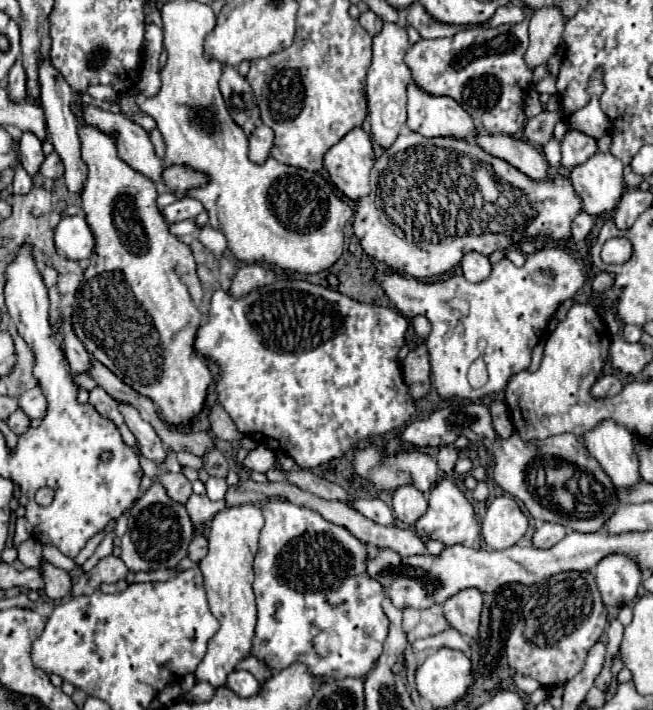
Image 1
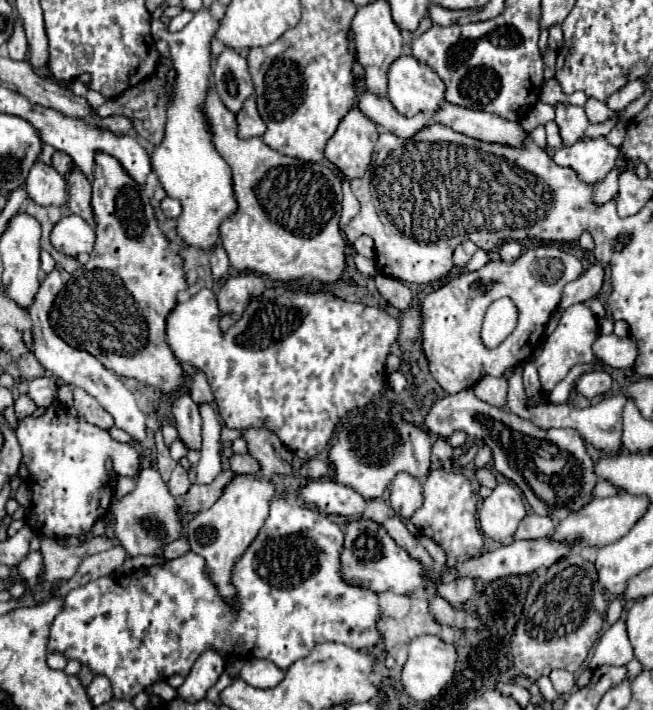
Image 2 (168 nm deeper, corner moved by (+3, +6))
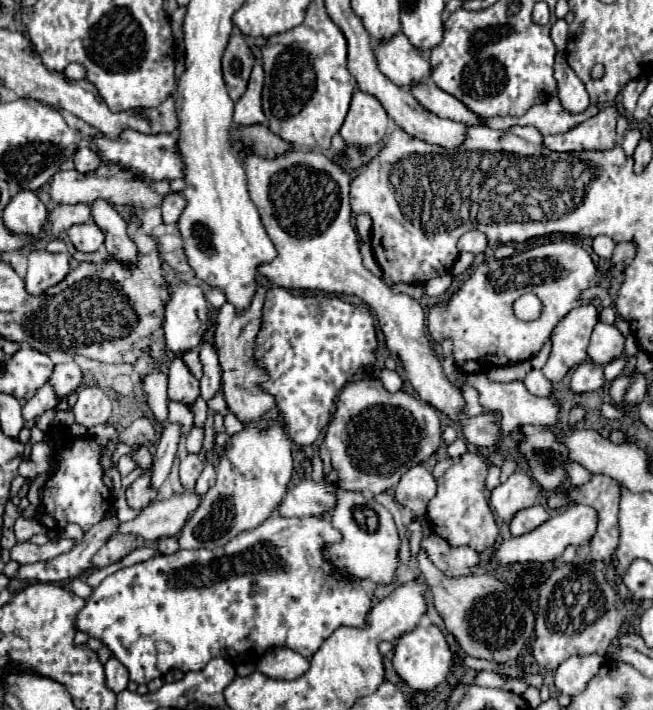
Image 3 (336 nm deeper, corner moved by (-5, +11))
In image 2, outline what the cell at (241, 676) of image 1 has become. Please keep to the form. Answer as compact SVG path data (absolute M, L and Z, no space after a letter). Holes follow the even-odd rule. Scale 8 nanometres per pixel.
M252 658L242 666L240 678L256 688L274 688L284 680L284 670L280 670L274 662Z

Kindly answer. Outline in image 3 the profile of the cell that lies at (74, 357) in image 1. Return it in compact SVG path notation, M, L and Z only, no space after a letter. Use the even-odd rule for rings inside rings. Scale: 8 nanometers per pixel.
M36 249L28 255L26 291L30 295L42 295L46 289L58 285L70 273L68 259L68 253L48 253L44 249Z

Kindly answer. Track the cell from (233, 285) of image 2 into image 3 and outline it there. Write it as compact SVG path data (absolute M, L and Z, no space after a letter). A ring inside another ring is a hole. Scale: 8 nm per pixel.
M256 285L256 293L252 297L252 303L248 309L238 311L232 303L224 303L218 317L216 317L216 329L214 329L214 337L216 337L216 345L218 345L218 355L220 355L220 365L222 365L222 393L224 399L230 407L230 411L238 417L238 421L242 423L258 423L262 429L266 427L268 421L278 421L278 407L272 395L262 393L260 383L264 381L266 373L262 369L256 369L254 361L252 361L252 351L250 351L250 341L252 337L256 337L256 329L260 327L260 311L264 305L264 295L266 295L266 287L264 285Z

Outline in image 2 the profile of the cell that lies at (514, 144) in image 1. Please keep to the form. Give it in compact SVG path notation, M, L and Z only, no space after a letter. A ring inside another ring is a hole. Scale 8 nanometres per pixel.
M450 102L440 104L440 110L432 114L432 120L436 124L444 124L460 134L478 138L482 142L500 142L500 144L520 146L526 136L524 128L518 122L510 122L488 112L468 110Z

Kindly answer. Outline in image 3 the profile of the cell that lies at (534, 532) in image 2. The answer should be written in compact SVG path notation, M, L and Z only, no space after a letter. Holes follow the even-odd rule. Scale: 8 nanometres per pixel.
M534 505L516 513L516 517L510 521L510 531L514 537L520 537L534 531L548 519L550 519L550 511L544 505Z

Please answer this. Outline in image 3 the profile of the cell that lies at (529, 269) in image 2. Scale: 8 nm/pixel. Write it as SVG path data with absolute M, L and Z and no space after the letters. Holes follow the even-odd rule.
M565 240L550 241L508 259L486 261L474 269L456 293L430 307L428 335L436 345L444 339L452 341L454 363L464 375L526 361L542 349L556 323L570 309L582 305L578 295L596 285L596 273L592 257L580 245ZM522 293L534 293L542 301L542 313L536 321L518 321L514 317L512 301Z

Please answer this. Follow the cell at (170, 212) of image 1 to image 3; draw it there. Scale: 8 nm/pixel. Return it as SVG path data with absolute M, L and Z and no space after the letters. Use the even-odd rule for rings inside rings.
M170 191L164 197L164 203L162 203L162 219L164 219L164 223L176 223L178 217L182 215L184 207L186 207L186 199L180 193Z

